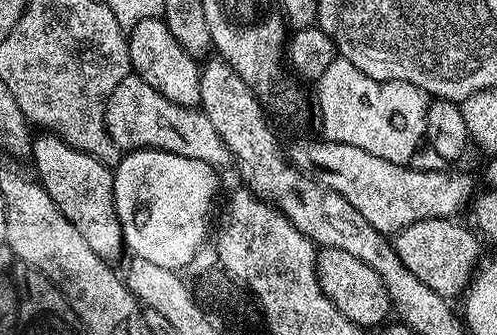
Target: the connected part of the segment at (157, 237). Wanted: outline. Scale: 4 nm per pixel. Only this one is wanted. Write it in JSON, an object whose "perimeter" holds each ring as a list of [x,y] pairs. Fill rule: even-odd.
{"perimeter":[[[134,148],[125,151],[120,161],[114,165],[112,173],[112,201],[124,235],[124,248],[132,251],[131,255],[135,259],[154,262],[157,266],[184,269],[187,263],[193,261],[200,244],[206,240],[204,227],[207,224],[209,227],[214,212],[212,199],[216,196],[216,172],[213,165],[198,158],[186,158],[182,154],[161,148]]]}

